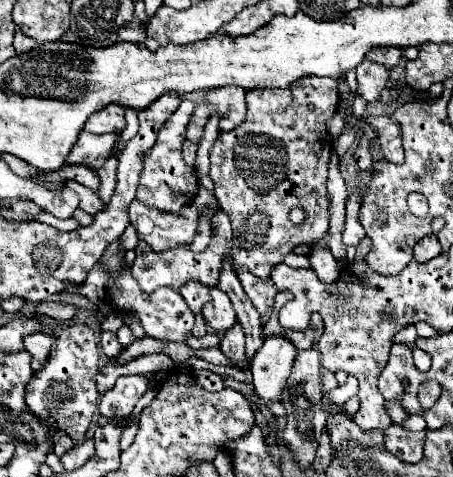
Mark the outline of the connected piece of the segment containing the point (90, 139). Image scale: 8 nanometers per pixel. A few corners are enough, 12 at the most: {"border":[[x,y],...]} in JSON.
{"border":[[80,132],[66,164],[102,168],[116,134]]}

